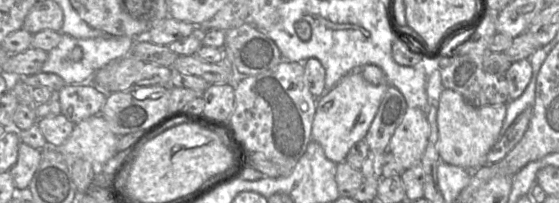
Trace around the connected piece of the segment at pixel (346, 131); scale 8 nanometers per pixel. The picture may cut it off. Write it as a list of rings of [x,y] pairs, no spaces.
[[[355,70],[317,98],[311,139],[322,147],[329,160],[336,164],[345,161],[351,147],[365,138],[386,88],[387,85],[373,85],[367,82],[360,71]]]

